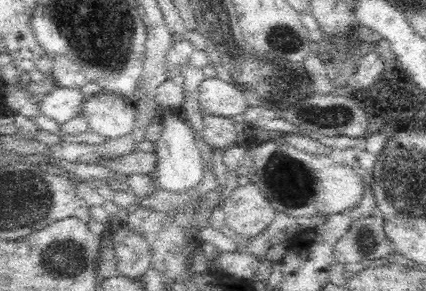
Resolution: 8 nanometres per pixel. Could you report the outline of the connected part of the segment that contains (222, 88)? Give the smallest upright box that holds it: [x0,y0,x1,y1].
[198,76,249,118]

